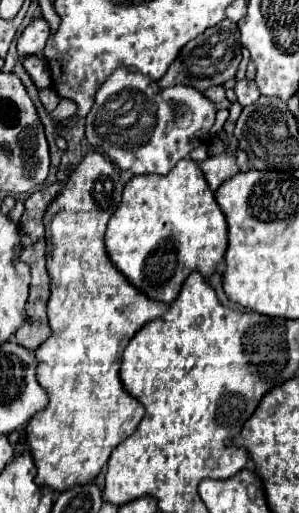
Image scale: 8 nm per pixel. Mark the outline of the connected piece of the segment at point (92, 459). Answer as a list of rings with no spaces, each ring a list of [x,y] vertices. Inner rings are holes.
[[[88,152],[86,158],[70,174],[62,194],[48,206],[44,216],[46,246],[48,246],[48,274],[50,274],[50,302],[48,318],[52,334],[34,352],[36,356],[36,380],[48,394],[48,406],[36,412],[26,426],[28,450],[38,468],[36,484],[48,486],[54,492],[74,488],[76,484],[90,484],[112,450],[124,442],[138,428],[144,408],[122,386],[118,368],[122,352],[134,334],[148,322],[160,318],[168,306],[142,296],[110,262],[104,248],[104,232],[110,216],[120,204],[124,184],[116,172],[116,166],[104,154]]]

